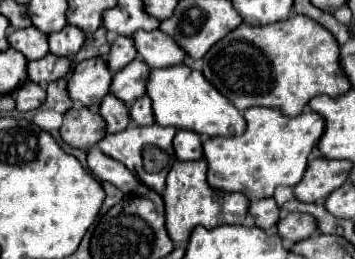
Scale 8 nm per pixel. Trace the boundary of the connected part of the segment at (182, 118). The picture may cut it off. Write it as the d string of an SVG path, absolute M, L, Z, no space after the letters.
M184 64L150 70L146 94L152 100L154 120L160 126L172 126L178 130L184 128L202 136L236 136L246 130L242 114L206 82L202 72L190 70Z

